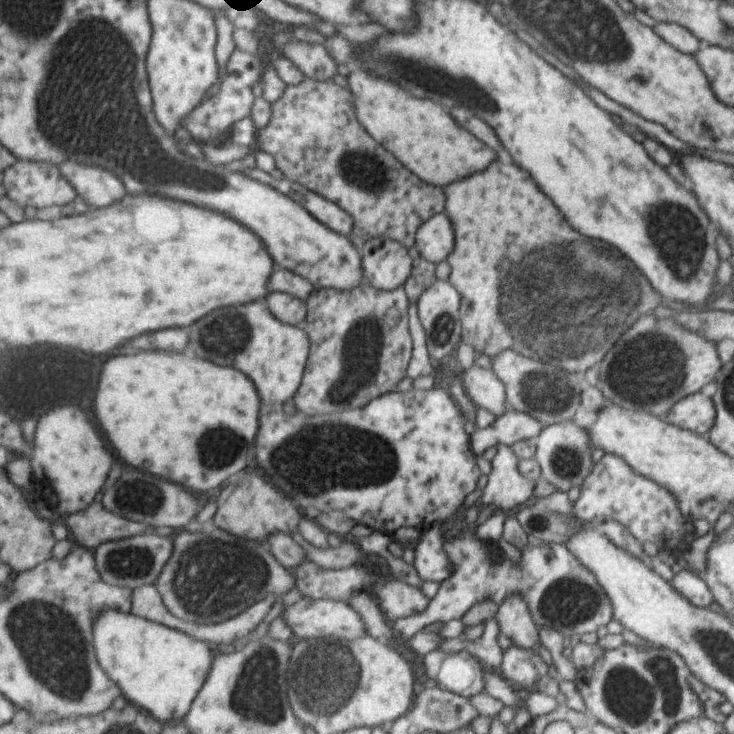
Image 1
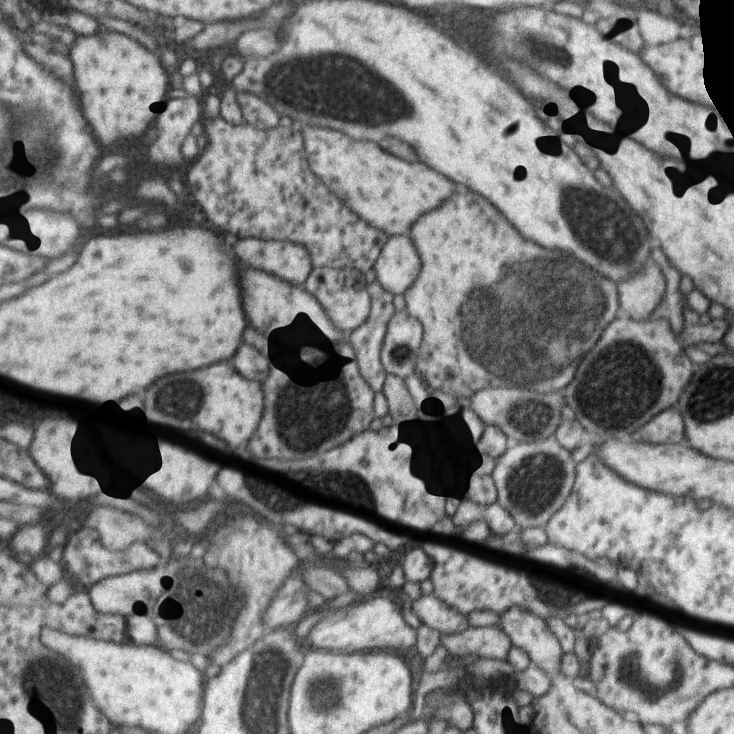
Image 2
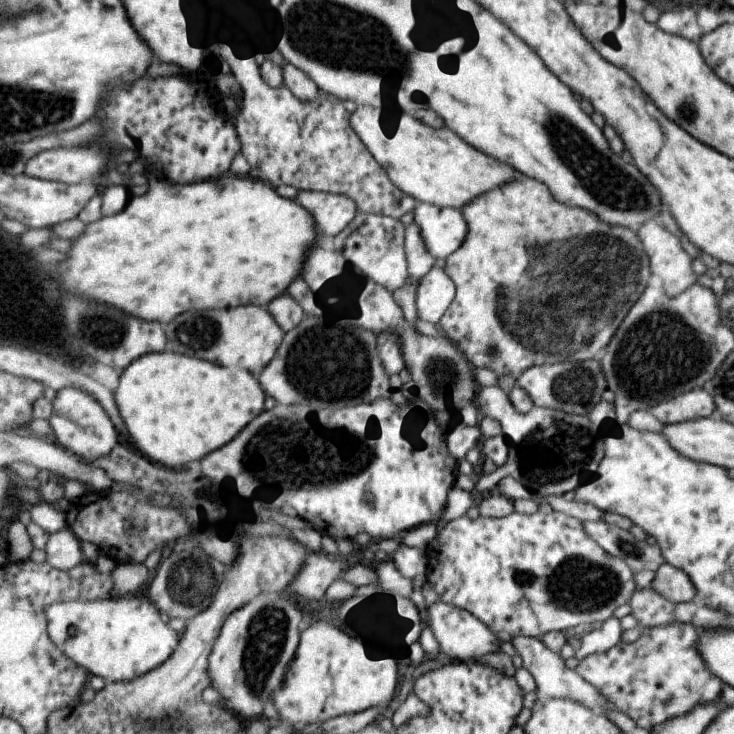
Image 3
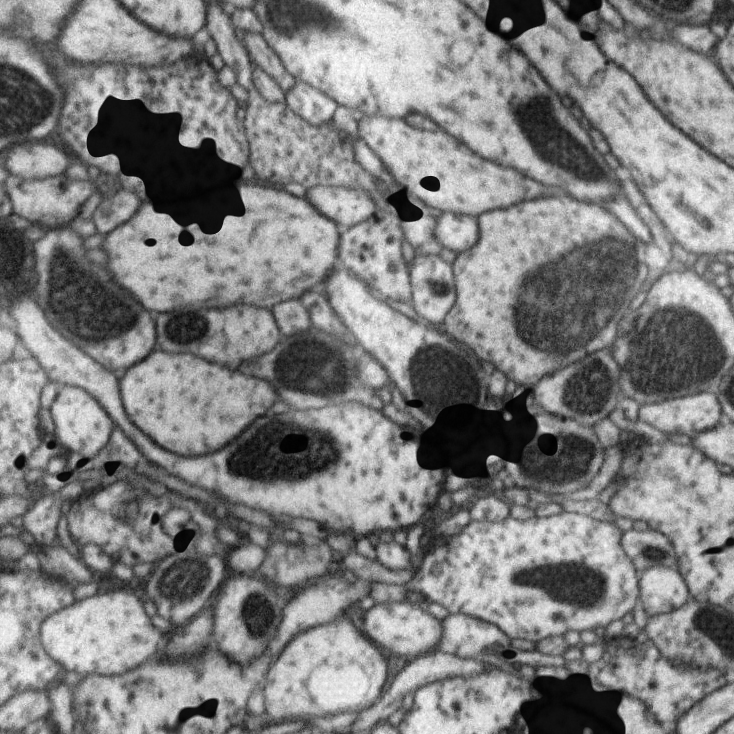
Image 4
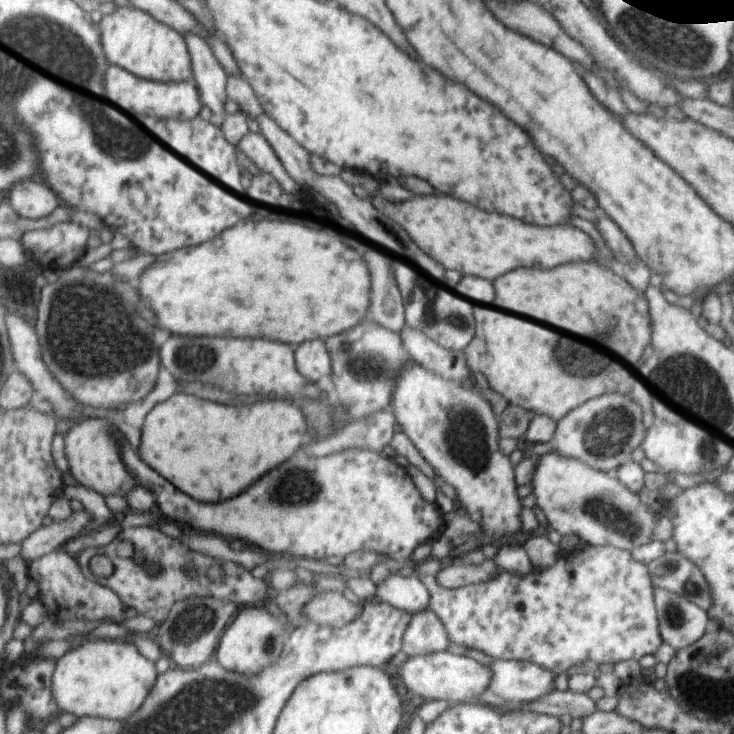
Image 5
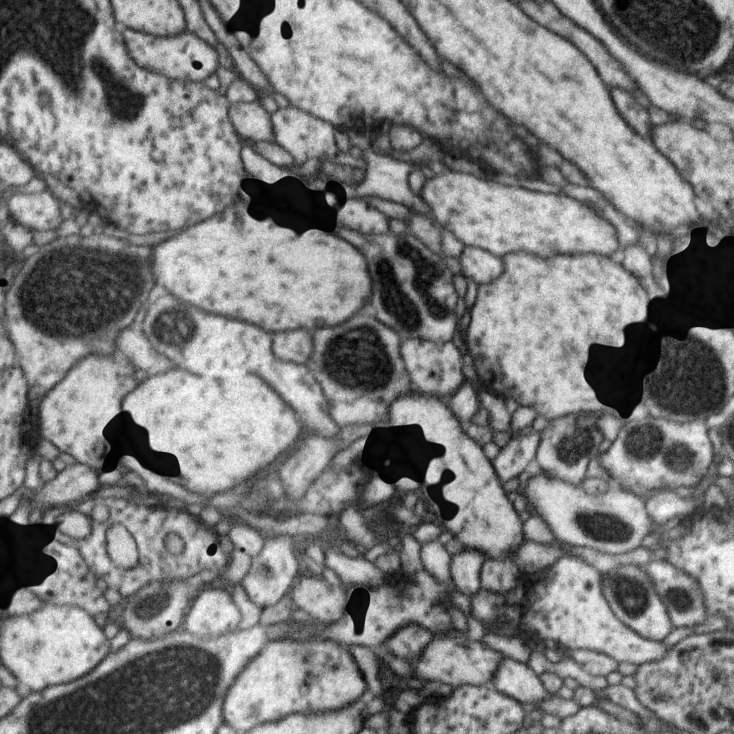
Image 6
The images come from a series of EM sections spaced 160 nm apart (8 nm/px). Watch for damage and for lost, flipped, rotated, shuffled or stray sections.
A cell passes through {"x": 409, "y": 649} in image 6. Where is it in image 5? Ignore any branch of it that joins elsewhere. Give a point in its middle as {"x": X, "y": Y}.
{"x": 426, "y": 635}

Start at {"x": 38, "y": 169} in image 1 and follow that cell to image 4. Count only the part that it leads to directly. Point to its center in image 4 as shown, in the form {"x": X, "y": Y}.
{"x": 54, "y": 203}

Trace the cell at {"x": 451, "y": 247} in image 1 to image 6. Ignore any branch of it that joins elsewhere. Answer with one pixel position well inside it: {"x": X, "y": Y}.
{"x": 481, "y": 267}

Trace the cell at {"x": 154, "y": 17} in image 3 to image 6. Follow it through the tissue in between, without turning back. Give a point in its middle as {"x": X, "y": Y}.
{"x": 141, "y": 2}

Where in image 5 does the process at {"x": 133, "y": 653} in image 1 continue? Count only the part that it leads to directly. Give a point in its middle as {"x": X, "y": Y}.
{"x": 108, "y": 679}

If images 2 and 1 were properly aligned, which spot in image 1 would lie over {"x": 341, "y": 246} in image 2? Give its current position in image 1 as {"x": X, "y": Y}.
{"x": 389, "y": 211}

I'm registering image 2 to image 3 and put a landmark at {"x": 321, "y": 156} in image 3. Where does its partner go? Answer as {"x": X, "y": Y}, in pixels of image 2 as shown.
{"x": 282, "y": 200}

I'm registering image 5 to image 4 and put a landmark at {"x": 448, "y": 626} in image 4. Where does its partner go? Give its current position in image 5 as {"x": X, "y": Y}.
{"x": 467, "y": 665}

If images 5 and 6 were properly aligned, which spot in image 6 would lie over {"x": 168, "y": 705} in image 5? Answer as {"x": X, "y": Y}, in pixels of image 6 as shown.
{"x": 139, "y": 678}

